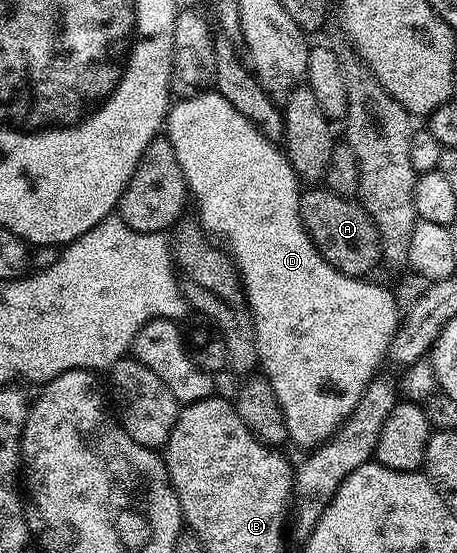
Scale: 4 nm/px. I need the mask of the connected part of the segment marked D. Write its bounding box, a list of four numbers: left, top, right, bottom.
[167,91,403,451]

